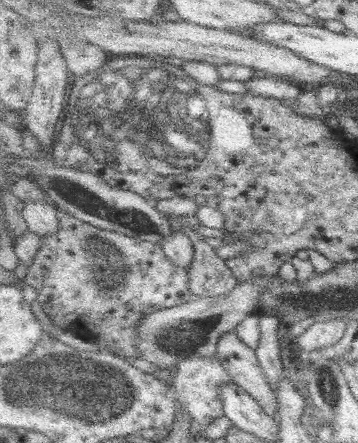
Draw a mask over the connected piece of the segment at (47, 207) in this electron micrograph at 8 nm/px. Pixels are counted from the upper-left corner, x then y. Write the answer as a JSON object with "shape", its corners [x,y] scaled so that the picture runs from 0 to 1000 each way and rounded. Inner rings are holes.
{"shape":[[[128,447],[64,454],[67,499],[78,517],[112,533],[148,530],[168,519],[165,470]]]}

